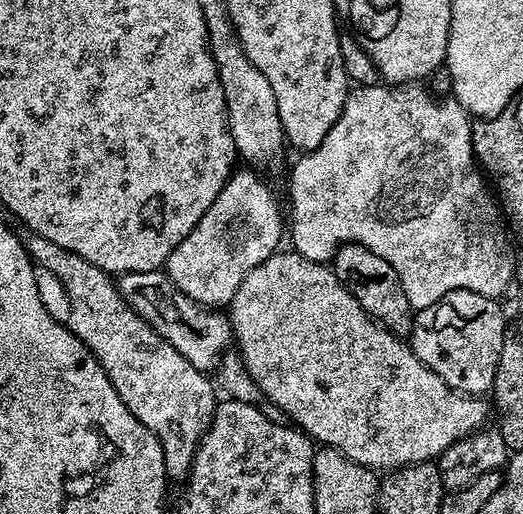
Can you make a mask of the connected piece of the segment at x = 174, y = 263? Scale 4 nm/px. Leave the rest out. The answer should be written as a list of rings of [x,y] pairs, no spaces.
[[[253,170],[234,171],[229,177],[229,181],[219,190],[219,198],[199,218],[195,230],[175,246],[175,250],[166,258],[164,271],[169,276],[171,282],[187,294],[195,302],[205,304],[209,308],[218,310],[224,309],[235,298],[235,290],[267,258],[271,258],[274,252],[282,247],[281,236],[283,240],[283,208],[277,205],[277,200],[273,197],[273,192],[264,184],[262,177]]]

